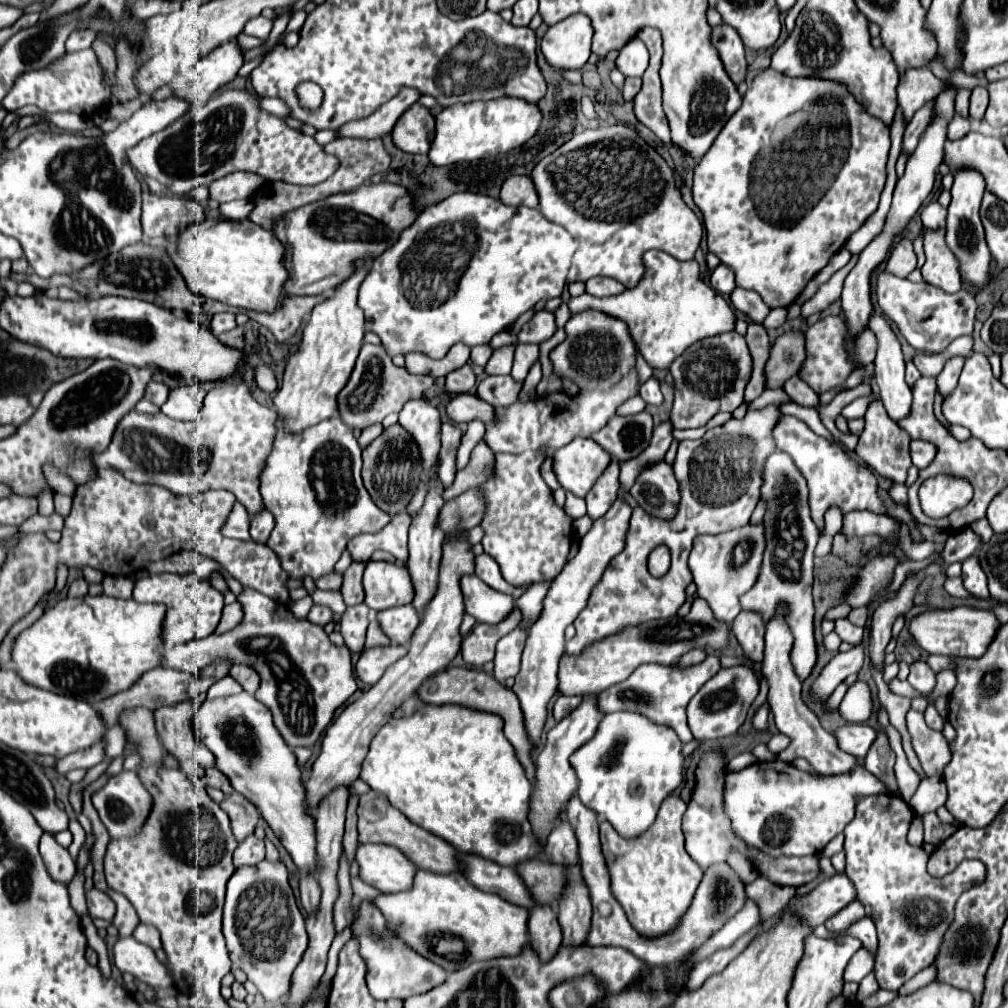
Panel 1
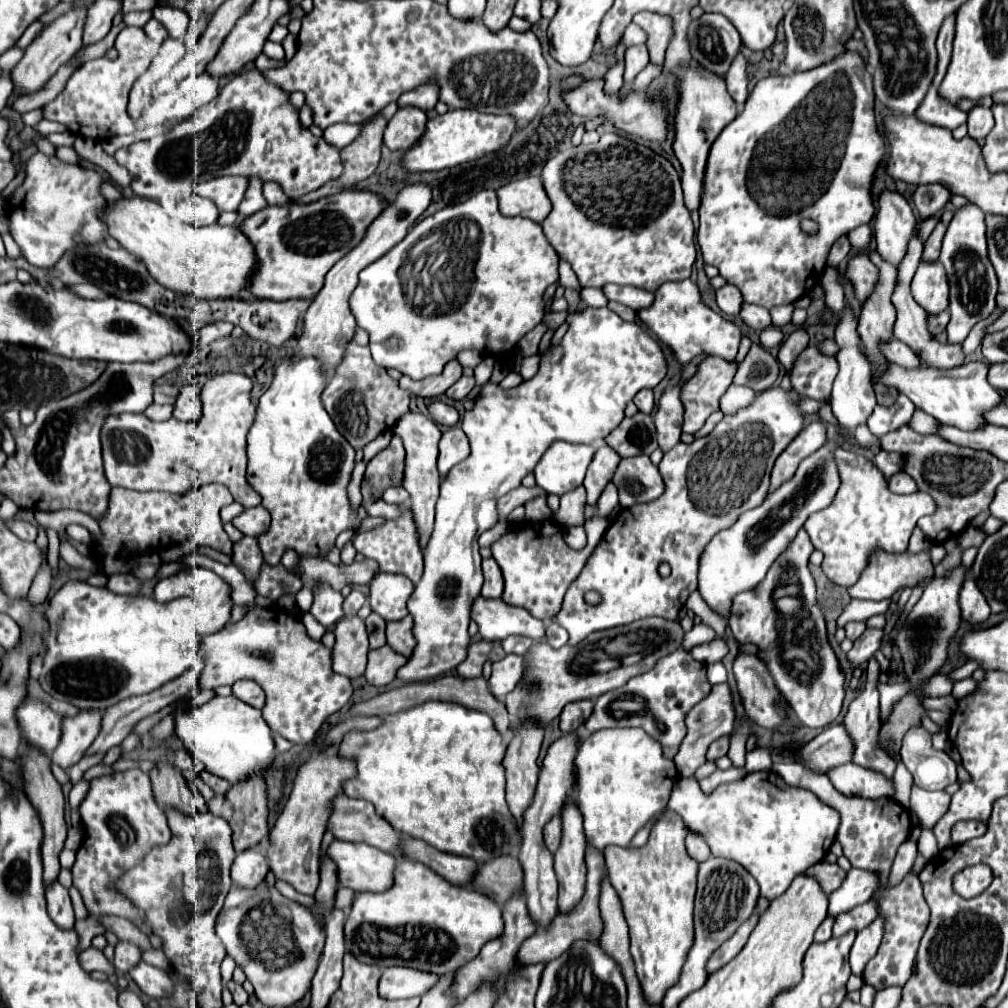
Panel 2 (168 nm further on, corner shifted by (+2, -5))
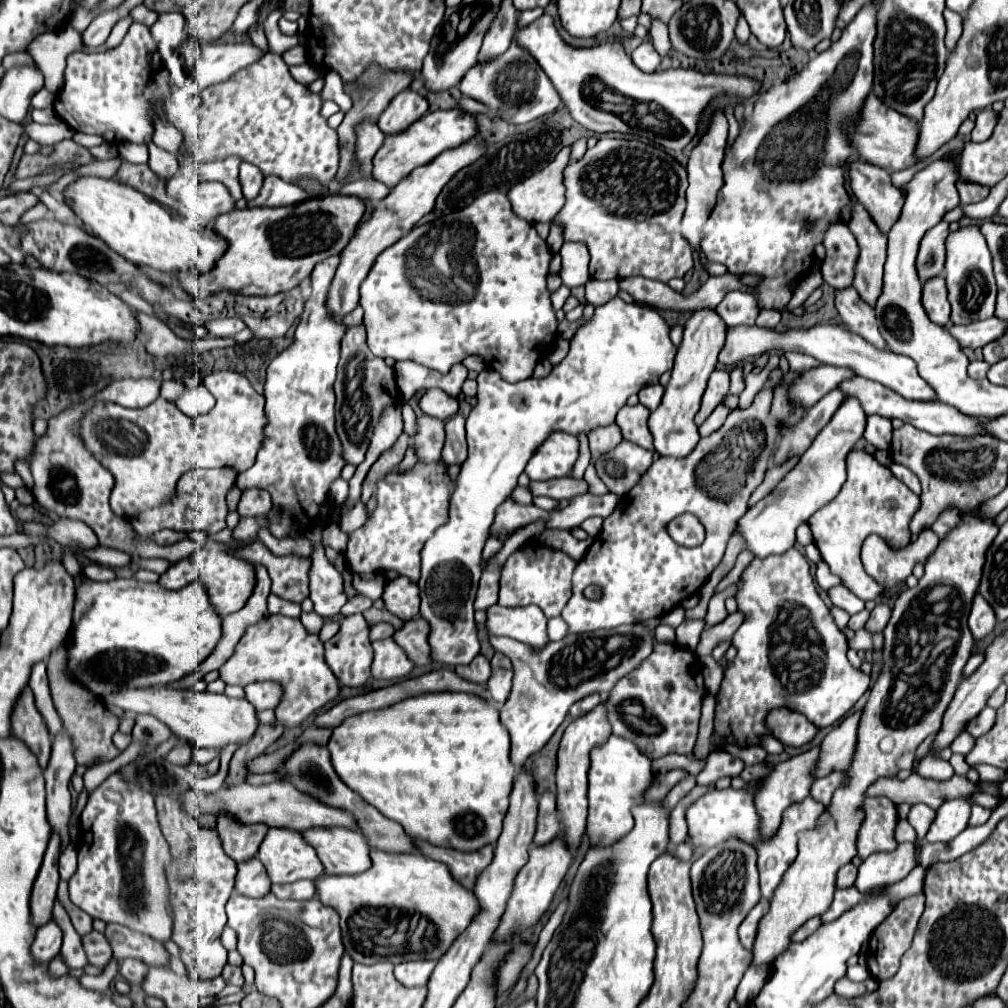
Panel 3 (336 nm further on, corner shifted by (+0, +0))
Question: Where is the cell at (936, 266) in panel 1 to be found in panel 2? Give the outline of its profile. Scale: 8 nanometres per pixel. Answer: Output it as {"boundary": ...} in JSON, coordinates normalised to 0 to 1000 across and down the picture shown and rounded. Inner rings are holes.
{"boundary":[[[914,260],[908,276],[904,280],[904,292],[924,313],[939,308],[941,302],[941,280],[938,268],[932,260],[918,262]]]}

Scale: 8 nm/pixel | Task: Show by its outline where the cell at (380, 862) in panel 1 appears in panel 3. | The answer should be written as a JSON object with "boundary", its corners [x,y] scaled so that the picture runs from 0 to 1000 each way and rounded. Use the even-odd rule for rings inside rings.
{"boundary":[[[316,820],[301,826],[303,832],[313,840],[322,866],[326,868],[352,868],[366,862],[368,838],[360,826],[340,820]]]}

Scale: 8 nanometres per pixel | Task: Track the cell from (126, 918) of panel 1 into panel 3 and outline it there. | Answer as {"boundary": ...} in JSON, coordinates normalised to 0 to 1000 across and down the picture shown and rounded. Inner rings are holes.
{"boundary":[[[122,951],[118,955],[118,965],[126,971],[126,975],[140,975],[144,965],[148,963],[148,959],[142,955],[142,953],[136,953],[136,951]]]}

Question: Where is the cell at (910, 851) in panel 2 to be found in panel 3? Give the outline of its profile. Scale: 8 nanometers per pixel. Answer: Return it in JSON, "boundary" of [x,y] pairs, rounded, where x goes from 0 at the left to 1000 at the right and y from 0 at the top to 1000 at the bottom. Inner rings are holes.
{"boundary":[[[848,880],[830,882],[830,884],[828,884],[826,898],[822,900],[822,904],[820,904],[818,908],[814,908],[814,912],[816,912],[818,916],[828,914],[828,910],[834,910],[834,906],[846,902],[846,898],[852,898],[854,894],[856,894],[856,886],[852,886]]]}

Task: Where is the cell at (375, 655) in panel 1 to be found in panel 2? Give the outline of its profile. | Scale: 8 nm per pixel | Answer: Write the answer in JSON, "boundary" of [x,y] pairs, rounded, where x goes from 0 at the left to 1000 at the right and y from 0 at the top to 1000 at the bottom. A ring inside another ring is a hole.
{"boundary":[[[378,641],[366,647],[366,659],[362,665],[362,673],[370,681],[384,681],[392,675],[394,665],[402,661],[404,653],[392,647],[388,641]]]}

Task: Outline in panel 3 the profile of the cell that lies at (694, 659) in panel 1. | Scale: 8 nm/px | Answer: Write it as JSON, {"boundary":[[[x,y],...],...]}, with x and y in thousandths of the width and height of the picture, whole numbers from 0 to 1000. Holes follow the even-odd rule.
{"boundary":[[[731,606],[727,610],[721,610],[721,614],[717,614],[715,618],[707,620],[707,622],[701,622],[697,628],[695,628],[695,634],[693,634],[693,640],[689,644],[689,648],[693,652],[699,652],[699,650],[705,650],[705,646],[717,638],[717,636],[725,636],[727,628],[731,626],[731,622],[737,618],[737,610]]]}

